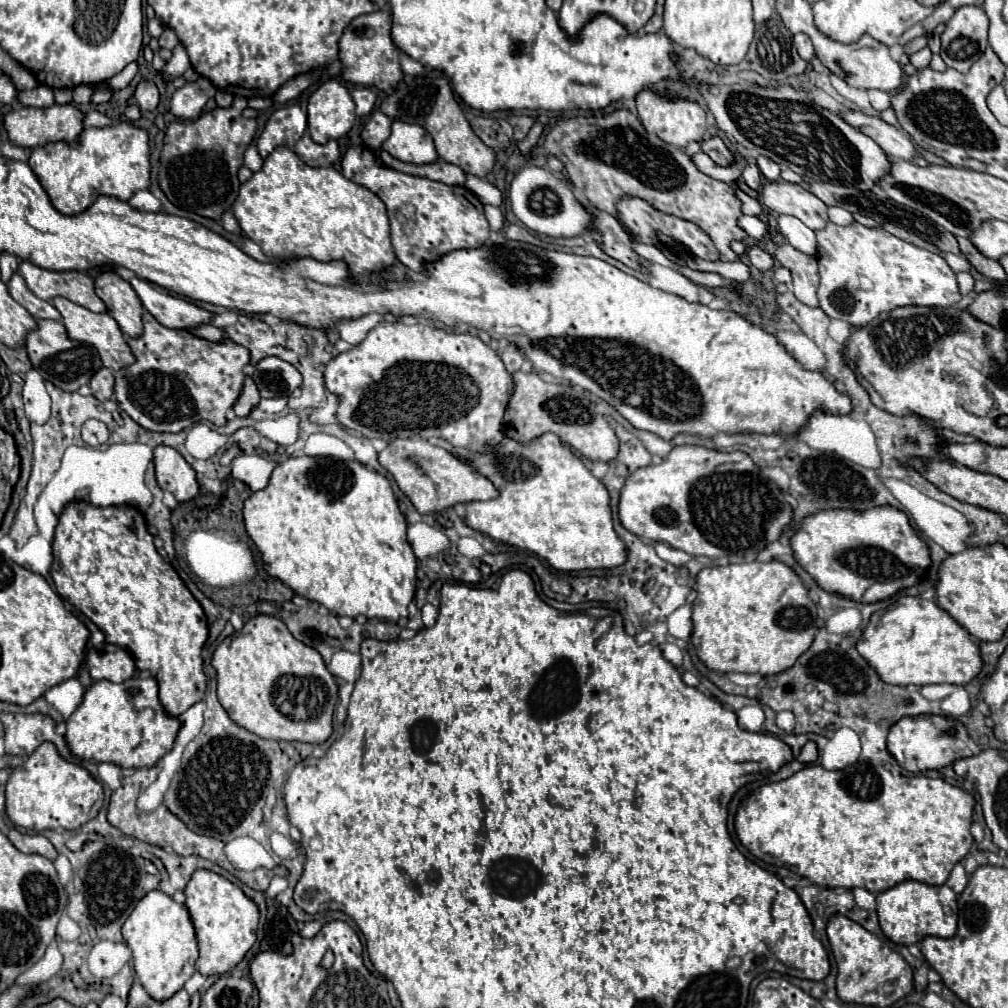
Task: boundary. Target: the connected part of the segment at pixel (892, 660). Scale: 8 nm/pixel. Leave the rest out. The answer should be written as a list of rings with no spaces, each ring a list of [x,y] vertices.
[[[899,596],[889,608],[871,614],[855,648],[875,668],[883,682],[897,686],[941,682],[963,686],[971,682],[983,666],[979,648],[969,640],[969,632],[947,612],[941,612],[933,600],[917,596]]]

